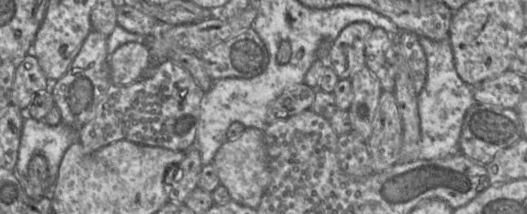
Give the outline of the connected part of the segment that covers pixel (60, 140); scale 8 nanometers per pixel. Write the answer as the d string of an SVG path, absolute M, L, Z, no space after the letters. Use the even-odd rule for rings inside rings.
M25 116L16 163L16 171L28 177L28 166L34 155L45 157L48 168L48 195L54 186L60 163L69 146L78 140L78 131L60 123L49 125L44 120Z

